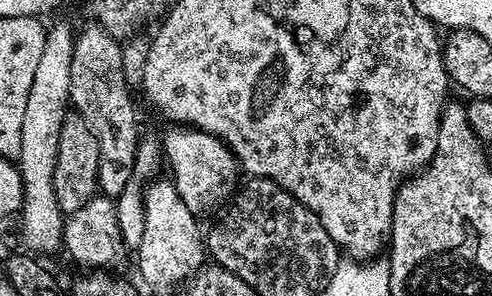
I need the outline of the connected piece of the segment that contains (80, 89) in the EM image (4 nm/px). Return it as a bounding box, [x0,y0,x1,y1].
[69,25,141,200]

